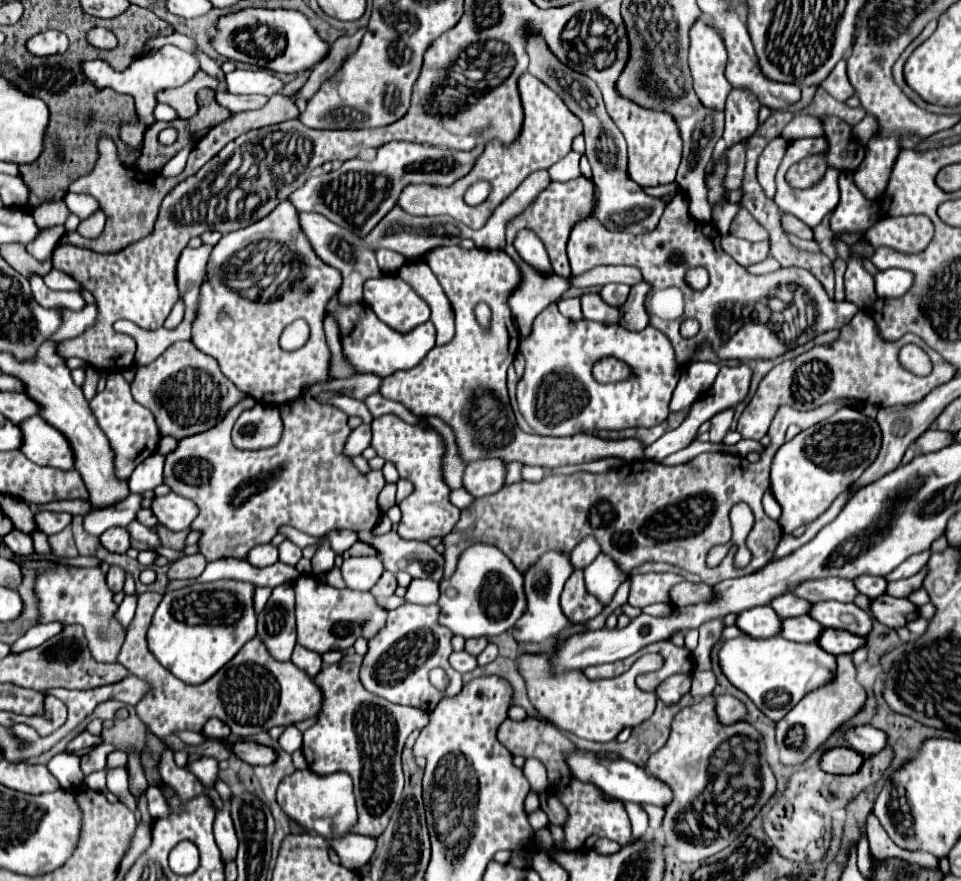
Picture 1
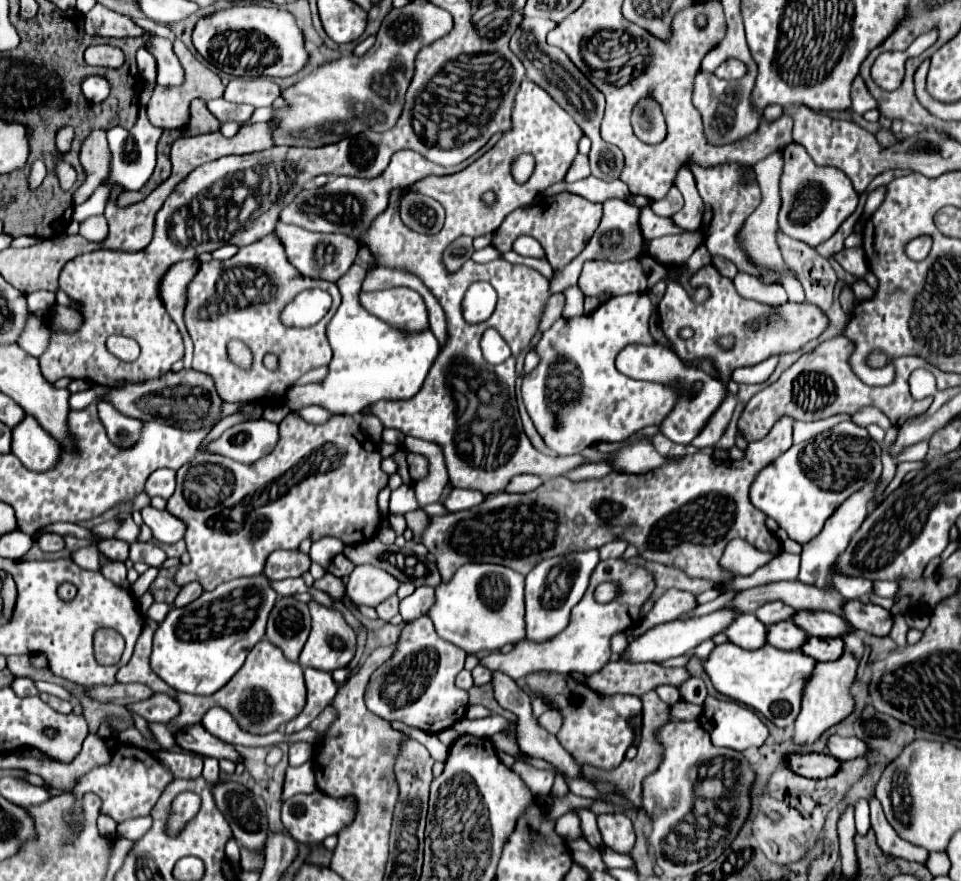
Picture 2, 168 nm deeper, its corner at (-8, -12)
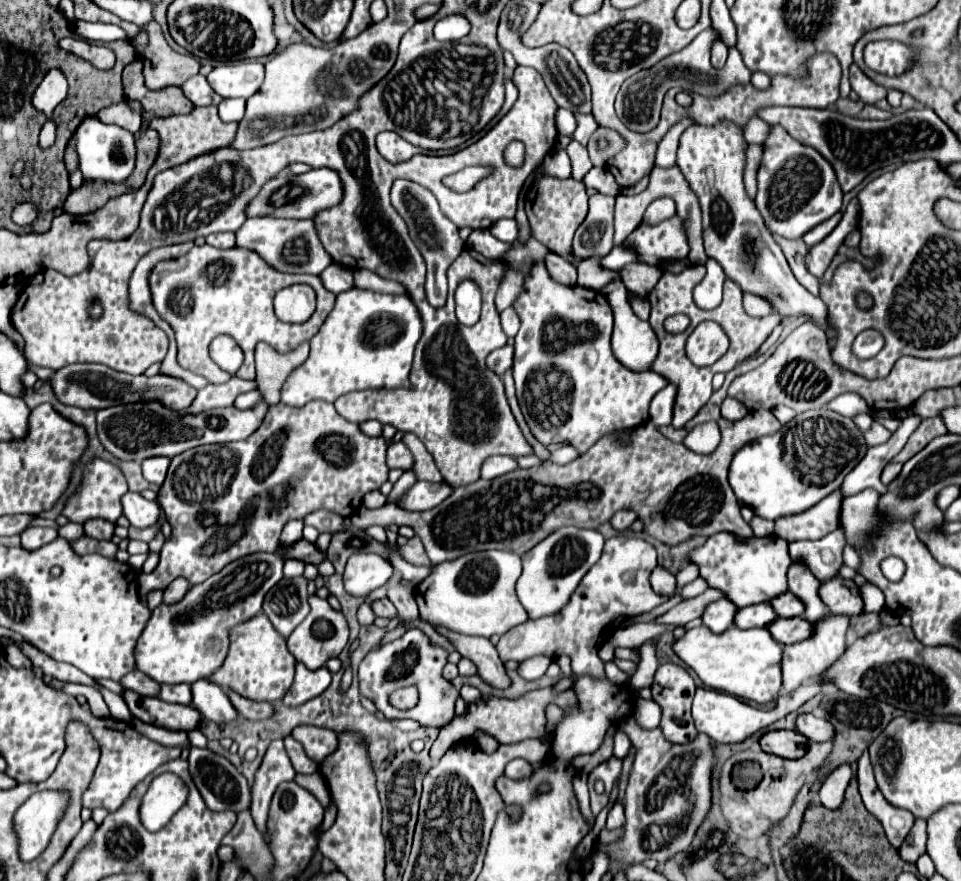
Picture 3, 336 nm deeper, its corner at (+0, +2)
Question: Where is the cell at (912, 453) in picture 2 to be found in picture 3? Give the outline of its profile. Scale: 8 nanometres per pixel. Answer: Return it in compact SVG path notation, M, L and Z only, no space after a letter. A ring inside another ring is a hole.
M873 422L871 430L867 430L867 432L865 432L865 440L867 440L867 444L869 444L869 446L883 444L883 442L887 442L891 436L893 436L893 434L891 434L883 424L879 424L879 422Z

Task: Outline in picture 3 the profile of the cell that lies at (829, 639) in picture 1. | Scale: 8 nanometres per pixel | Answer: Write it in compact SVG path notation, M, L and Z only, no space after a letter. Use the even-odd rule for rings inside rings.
M779 618L775 624L771 624L769 632L779 644L795 644L811 638L815 624L805 618Z

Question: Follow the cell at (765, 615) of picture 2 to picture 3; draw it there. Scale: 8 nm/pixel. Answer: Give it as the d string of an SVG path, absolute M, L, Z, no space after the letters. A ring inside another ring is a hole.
M719 532L707 538L705 546L693 550L689 560L699 566L701 576L709 582L711 588L723 590L727 598L739 608L771 602L779 594L787 592L787 568L791 564L791 556L787 552L787 540L781 540L779 536L737 542L733 534Z

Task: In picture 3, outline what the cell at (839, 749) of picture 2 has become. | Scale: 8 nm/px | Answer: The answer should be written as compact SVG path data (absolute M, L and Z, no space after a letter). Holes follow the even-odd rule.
M801 714L797 718L797 732L801 732L811 742L827 742L835 738L835 728L815 714Z

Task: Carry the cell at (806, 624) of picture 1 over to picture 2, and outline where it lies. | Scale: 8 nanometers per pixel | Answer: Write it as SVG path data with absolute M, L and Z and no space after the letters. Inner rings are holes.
M793 620L777 622L775 626L767 626L767 644L781 650L799 650L807 640L807 634Z

